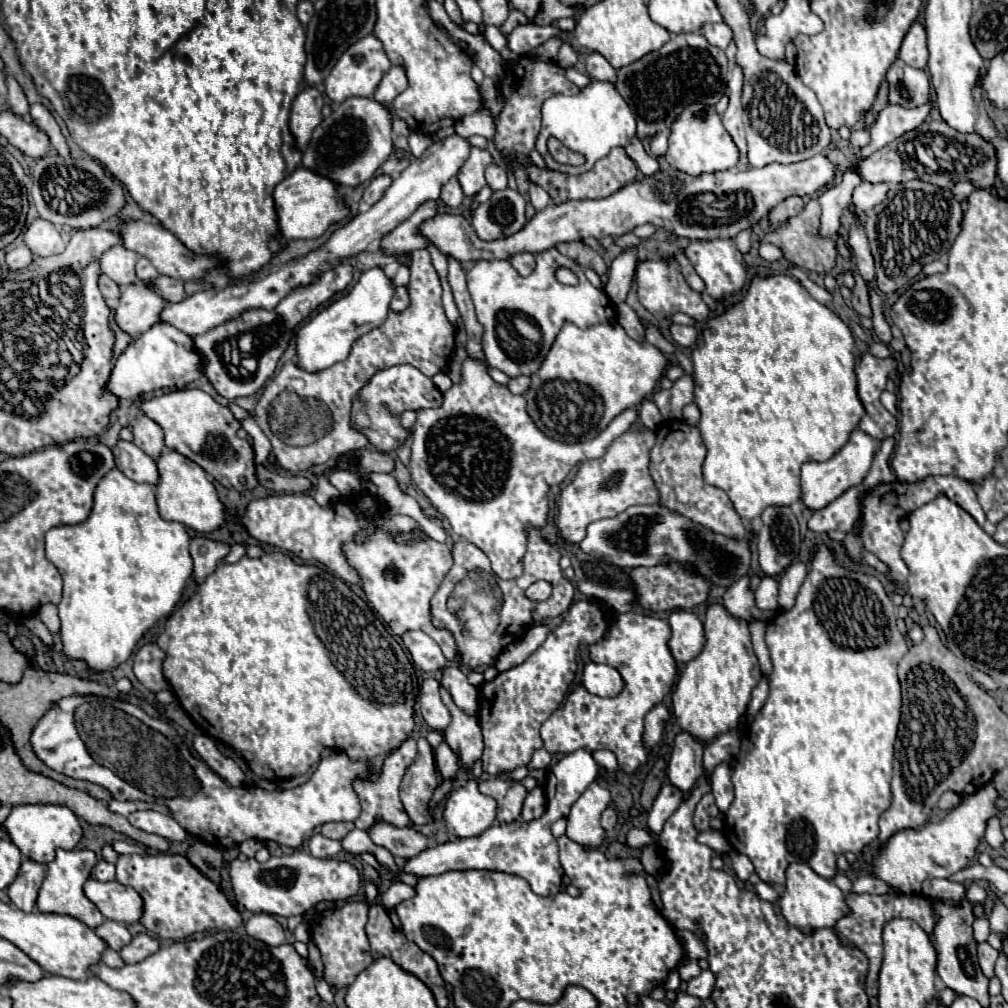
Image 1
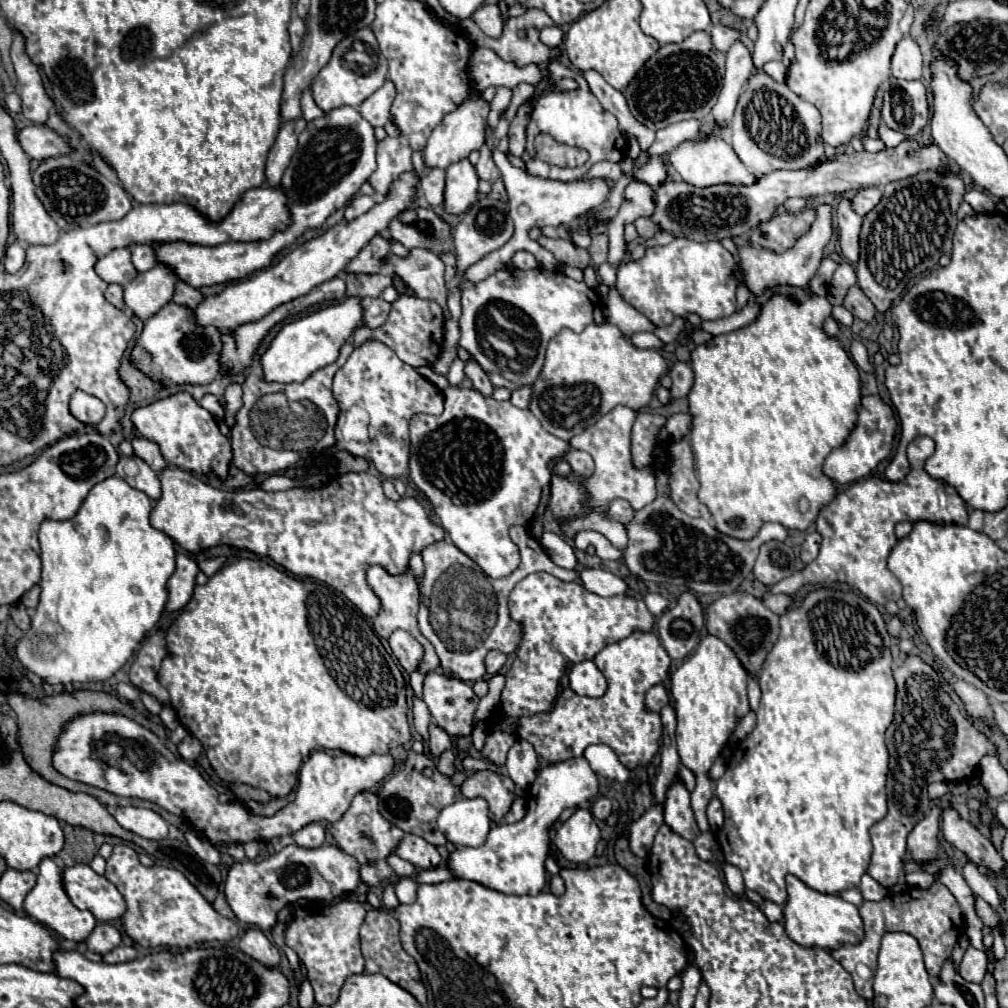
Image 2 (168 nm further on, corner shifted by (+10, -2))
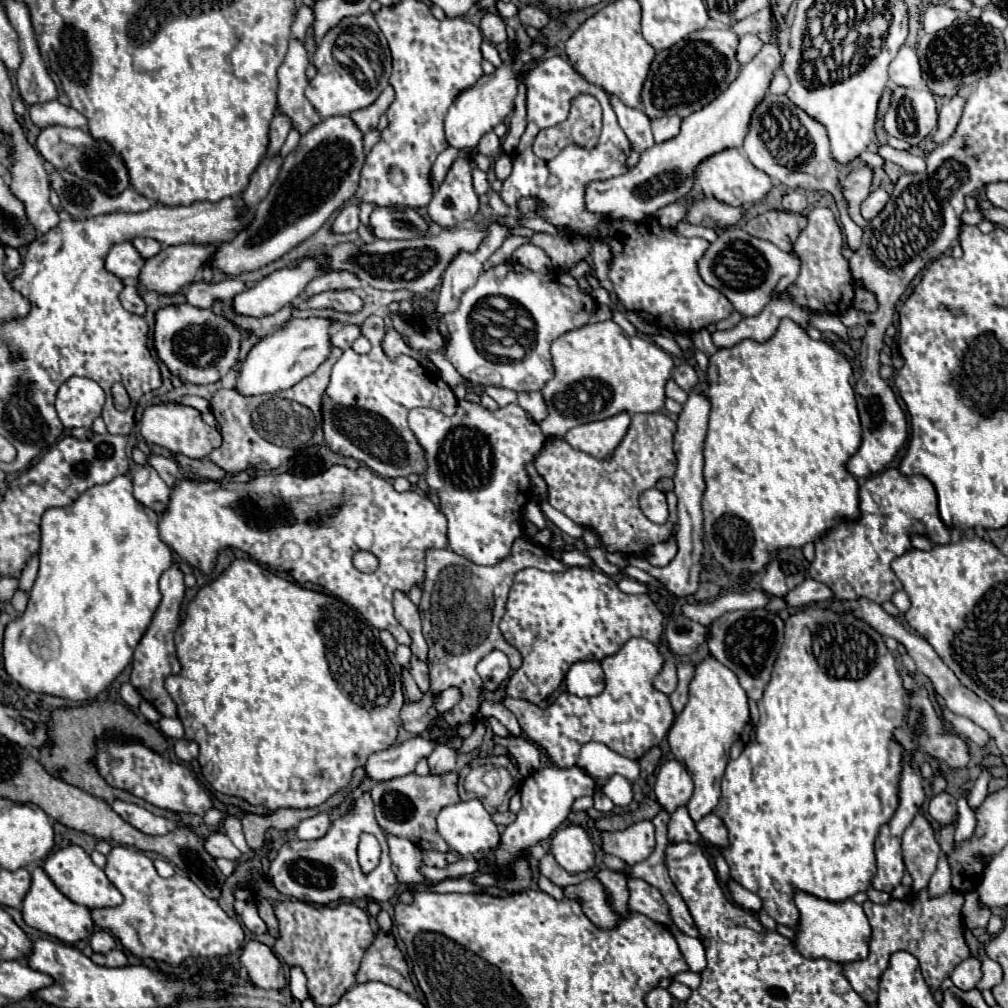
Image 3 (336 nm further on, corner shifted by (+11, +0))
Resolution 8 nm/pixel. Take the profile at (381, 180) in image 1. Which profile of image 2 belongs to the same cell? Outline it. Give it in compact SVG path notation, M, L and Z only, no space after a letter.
M368 195L354 197L354 199L346 205L346 215L344 215L344 219L356 219L358 215L366 213L368 209L372 209L372 205L374 205L374 199L368 197Z

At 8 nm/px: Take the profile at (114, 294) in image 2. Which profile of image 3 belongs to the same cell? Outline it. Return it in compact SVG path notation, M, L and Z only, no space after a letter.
M125 279L123 283L125 283L125 289L123 289L123 293L121 293L121 305L123 305L129 313L145 315L147 305L145 305L141 293L137 291L139 281L137 281L137 279Z

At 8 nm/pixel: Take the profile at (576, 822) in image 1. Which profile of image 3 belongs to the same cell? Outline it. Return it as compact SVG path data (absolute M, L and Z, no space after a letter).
M569 825L559 829L551 839L551 853L557 863L571 875L595 867L595 849L583 827Z

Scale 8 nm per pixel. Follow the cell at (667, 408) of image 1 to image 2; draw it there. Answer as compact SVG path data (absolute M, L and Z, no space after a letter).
M674 363L672 371L670 371L670 377L672 377L672 387L670 387L670 399L676 401L676 399L684 399L690 389L692 389L692 383L694 383L694 373L690 369L690 365L686 363Z

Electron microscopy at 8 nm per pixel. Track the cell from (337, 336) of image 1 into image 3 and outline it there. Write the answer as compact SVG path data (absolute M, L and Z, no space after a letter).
M291 319L283 329L259 339L245 359L239 361L239 373L235 379L235 389L243 397L263 395L263 393L279 393L291 389L303 377L311 375L329 355L329 319Z

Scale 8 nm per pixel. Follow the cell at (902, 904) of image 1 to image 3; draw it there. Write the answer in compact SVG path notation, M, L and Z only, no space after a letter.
M923 889L915 901L897 901L893 899L887 905L875 905L871 901L865 901L865 915L869 917L869 923L873 927L873 937L871 937L871 955L865 961L859 963L845 963L843 973L851 987L861 995L865 1003L875 1003L877 1001L877 991L879 991L879 979L883 971L889 967L889 959L897 951L907 951L913 957L917 957L919 967L923 971L923 977L927 985L935 991L939 985L951 977L953 969L965 961L971 951L963 939L963 919L961 919L961 907L965 903L965 897L959 895L957 891L949 891L941 895L939 899L931 899L927 891Z

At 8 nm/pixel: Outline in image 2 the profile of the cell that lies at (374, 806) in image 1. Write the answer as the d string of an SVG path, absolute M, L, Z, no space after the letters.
M372 791L358 793L354 797L350 809L344 813L344 817L340 821L332 823L330 833L336 839L336 843L340 845L340 849L344 849L348 855L352 855L360 863L360 875L366 885L374 887L374 885L394 877L394 871L386 863L386 857L394 853L394 847L404 837L404 831L382 817L382 813L378 811L378 793L372 793Z

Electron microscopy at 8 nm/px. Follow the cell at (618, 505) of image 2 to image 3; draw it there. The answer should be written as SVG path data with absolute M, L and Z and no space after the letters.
M663 411L655 415L639 413L631 417L627 435L613 451L613 465L601 465L601 459L573 449L565 439L559 437L547 437L533 463L537 473L547 481L549 503L557 511L565 513L581 527L593 529L605 551L645 559L649 555L649 547L667 541L677 525L675 519L657 525L649 521L639 507L639 495L643 491L653 489L659 479L675 475L675 431L675 421L671 421Z

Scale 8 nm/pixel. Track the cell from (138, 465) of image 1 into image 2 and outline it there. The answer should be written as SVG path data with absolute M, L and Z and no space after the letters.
M132 457L138 465L138 475L134 477L134 487L144 491L150 499L158 499L160 497L160 481L158 481L158 475L138 457Z

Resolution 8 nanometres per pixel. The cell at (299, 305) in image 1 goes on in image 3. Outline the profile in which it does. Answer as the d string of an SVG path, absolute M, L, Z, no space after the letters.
M325 291L323 295L315 295L315 299L303 301L297 305L299 309L335 309L341 313L357 313L363 309L363 301L353 291Z

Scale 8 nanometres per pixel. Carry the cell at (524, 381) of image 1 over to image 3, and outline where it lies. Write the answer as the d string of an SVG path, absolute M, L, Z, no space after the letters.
M539 391L535 393L519 393L519 405L531 413L535 421L543 421L547 417L547 405Z

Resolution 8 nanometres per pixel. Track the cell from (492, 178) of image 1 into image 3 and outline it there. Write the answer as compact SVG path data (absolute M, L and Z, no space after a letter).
M489 131L489 133L485 133L483 137L481 137L481 141L479 141L479 151L483 153L483 155L487 155L489 159L495 159L499 153L501 153L501 141L499 141L499 137L493 133L493 131Z

